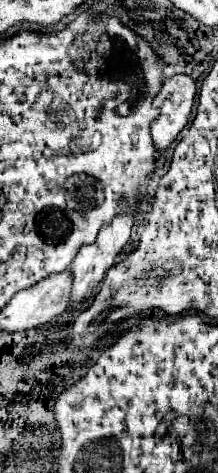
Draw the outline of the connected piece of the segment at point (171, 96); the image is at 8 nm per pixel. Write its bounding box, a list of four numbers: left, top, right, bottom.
[150,74,196,156]

